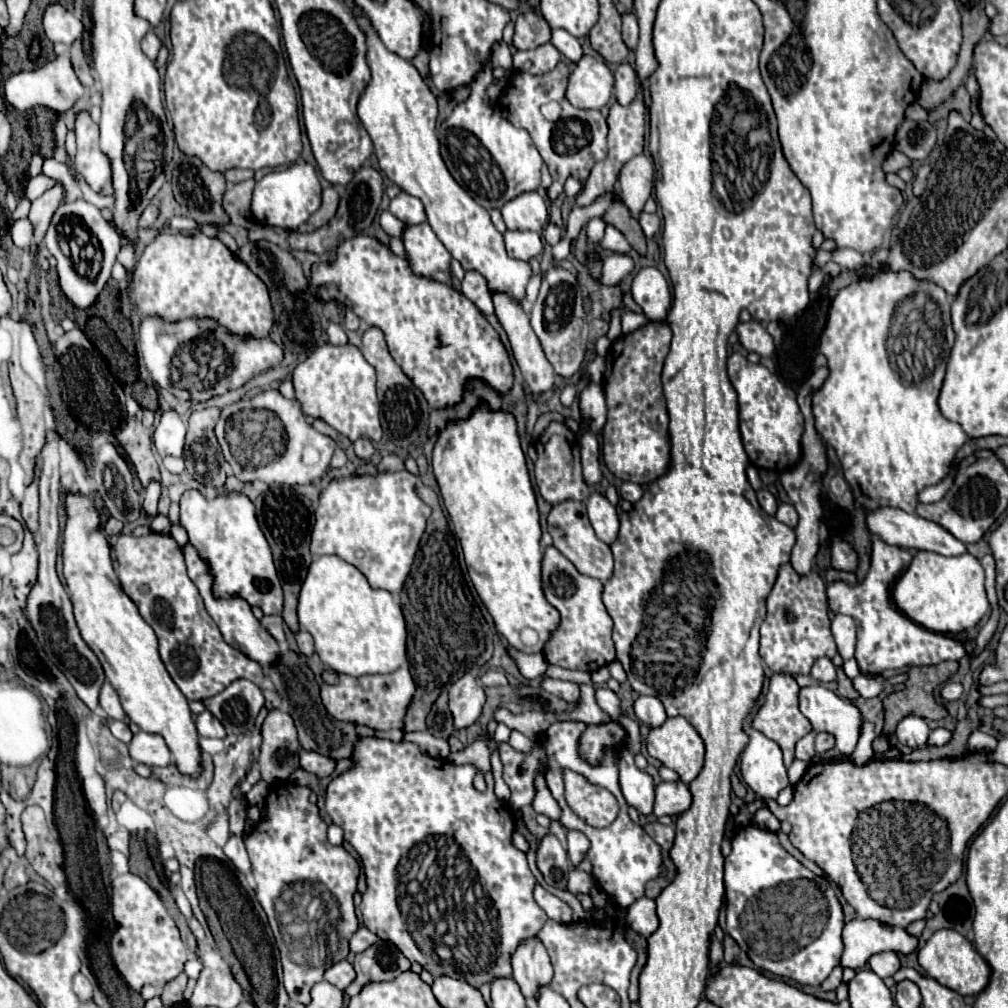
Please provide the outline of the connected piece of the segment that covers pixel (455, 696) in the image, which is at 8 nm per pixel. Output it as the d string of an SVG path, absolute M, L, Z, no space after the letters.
M464 675L450 687L450 711L454 715L454 725L466 729L476 723L486 701L484 687L478 683L478 677Z

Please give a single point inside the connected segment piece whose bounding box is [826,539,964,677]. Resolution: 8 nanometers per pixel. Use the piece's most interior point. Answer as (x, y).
(887, 639)

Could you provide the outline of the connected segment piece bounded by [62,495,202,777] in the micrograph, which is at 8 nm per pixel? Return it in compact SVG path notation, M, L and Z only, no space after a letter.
M68 495L66 509L68 523L62 545L64 579L74 603L80 633L90 649L98 653L106 679L118 691L128 719L142 731L160 735L166 741L172 753L172 763L182 775L198 777L202 773L202 755L198 745L198 729L192 721L188 699L168 675L158 655L158 639L152 627L140 617L136 605L120 587L112 567L108 541L102 533L96 533L100 525L98 511L94 509L92 499L82 495Z

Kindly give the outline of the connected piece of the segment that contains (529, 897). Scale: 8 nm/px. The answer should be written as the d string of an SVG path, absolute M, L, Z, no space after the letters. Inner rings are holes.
M360 737L354 745L352 767L334 777L326 789L326 811L334 825L344 829L344 839L356 849L366 875L366 893L360 911L364 925L384 941L394 943L404 957L418 961L432 977L448 975L466 979L472 987L512 977L510 957L520 943L534 937L546 913L534 901L536 879L528 869L526 855L512 843L514 815L512 809L494 795L494 779L488 771L486 791L474 787L474 765L454 765L448 759L430 757L416 743L390 741L380 737ZM422 835L454 835L472 867L478 871L486 895L498 909L500 943L492 953L462 953L442 959L436 953L424 953L410 935L398 907L396 867L402 855L422 841ZM458 959L462 961L458 971Z

